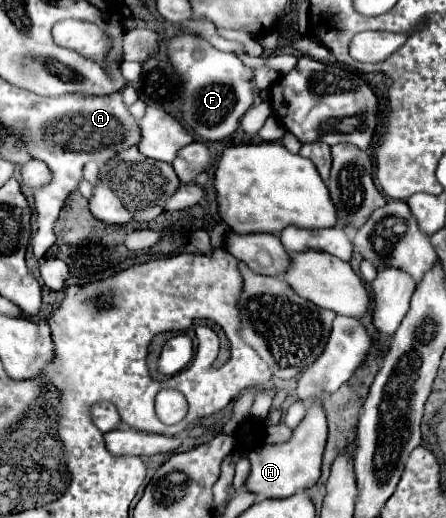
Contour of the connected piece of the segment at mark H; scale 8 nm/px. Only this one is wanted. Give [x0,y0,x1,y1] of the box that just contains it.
[244,403,326,499]

